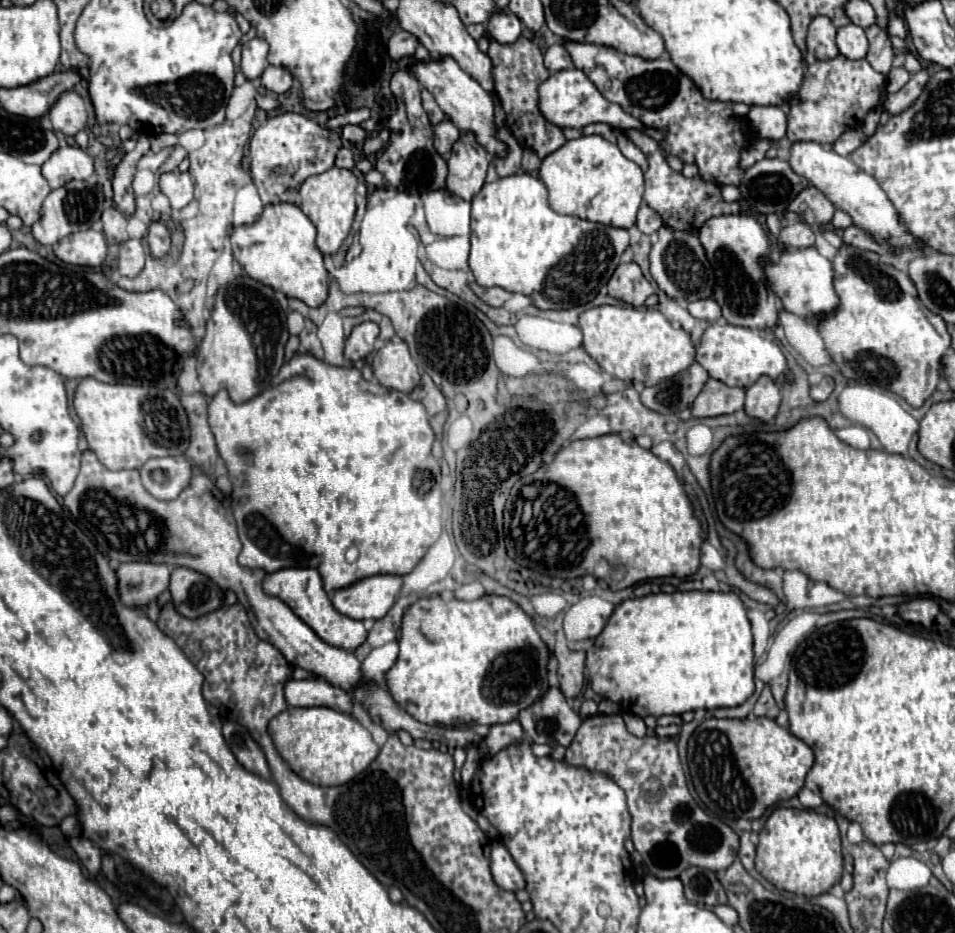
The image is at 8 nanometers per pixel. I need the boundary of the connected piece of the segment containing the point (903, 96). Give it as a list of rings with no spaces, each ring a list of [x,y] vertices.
[[[920,70],[920,72],[916,72],[898,92],[894,92],[894,94],[886,94],[886,110],[890,112],[890,114],[898,114],[898,112],[902,112],[902,108],[908,108],[918,96],[920,96],[920,92],[922,92],[922,88],[926,86],[926,80],[928,80],[930,76],[928,76],[928,72],[926,70]]]

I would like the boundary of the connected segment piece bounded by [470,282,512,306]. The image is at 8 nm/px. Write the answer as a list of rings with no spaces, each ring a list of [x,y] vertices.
[[[470,284],[470,288],[474,290],[474,294],[482,300],[482,302],[486,302],[488,306],[502,306],[512,294],[510,292],[506,292],[506,290],[502,290],[502,288],[482,288],[482,286],[478,286],[478,284]]]

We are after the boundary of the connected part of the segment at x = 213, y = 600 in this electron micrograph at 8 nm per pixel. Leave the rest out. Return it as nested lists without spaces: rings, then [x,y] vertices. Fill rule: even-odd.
[[[174,568],[170,578],[170,594],[176,612],[184,618],[196,620],[224,606],[224,590],[208,576],[190,568]]]

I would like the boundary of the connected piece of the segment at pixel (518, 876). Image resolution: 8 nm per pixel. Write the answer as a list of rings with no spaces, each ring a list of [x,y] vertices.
[[[494,842],[492,846],[492,856],[490,856],[490,870],[494,876],[494,882],[500,888],[506,888],[510,892],[518,892],[526,888],[524,874],[516,866],[514,858],[510,856],[508,848],[502,842]]]

